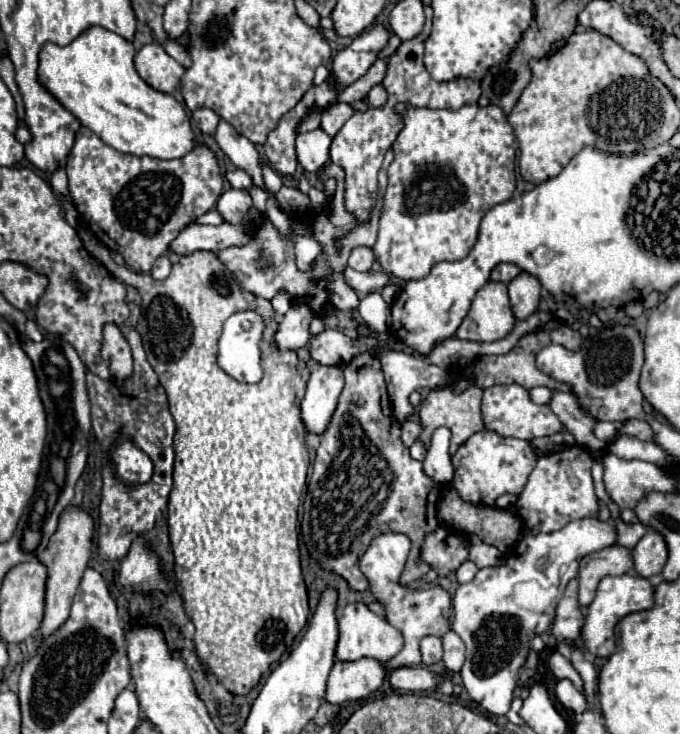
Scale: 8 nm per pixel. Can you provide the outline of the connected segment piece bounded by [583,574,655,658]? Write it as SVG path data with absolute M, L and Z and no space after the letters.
M621 574L621 576L607 576L599 582L597 596L587 608L587 620L583 626L583 640L587 652L593 656L611 656L615 650L615 626L621 618L631 612L643 612L653 608L653 592L655 588L651 582L637 574Z

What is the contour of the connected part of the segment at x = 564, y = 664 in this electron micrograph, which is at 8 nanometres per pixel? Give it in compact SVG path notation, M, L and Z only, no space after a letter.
M551 654L549 656L549 668L551 672L557 676L557 678L569 678L581 692L583 692L583 682L581 682L581 676L577 674L575 668L571 668L571 662L561 656L561 654Z

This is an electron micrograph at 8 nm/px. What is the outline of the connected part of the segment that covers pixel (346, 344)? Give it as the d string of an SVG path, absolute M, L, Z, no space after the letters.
M325 330L319 336L313 336L309 344L311 358L319 364L331 364L331 366L345 366L355 354L373 348L375 340L357 338L357 344L353 344L351 338L347 338L339 330Z

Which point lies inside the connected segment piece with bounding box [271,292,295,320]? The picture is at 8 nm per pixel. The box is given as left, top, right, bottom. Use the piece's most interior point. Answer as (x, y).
(282, 302)

